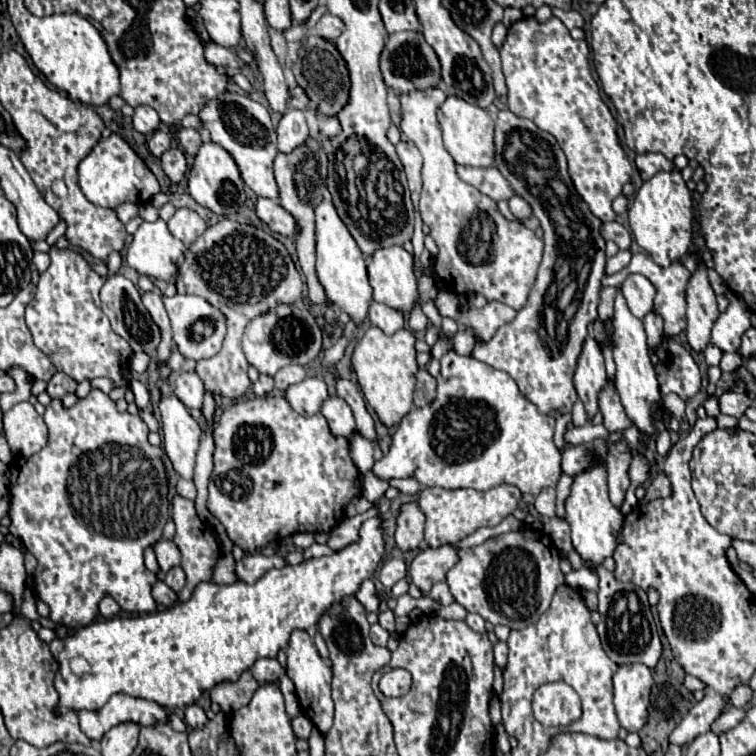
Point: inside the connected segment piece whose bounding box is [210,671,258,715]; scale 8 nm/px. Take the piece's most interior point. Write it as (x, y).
(230, 696)

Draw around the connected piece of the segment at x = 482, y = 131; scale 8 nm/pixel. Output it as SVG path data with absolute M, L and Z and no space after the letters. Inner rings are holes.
M450 95L438 111L438 121L444 135L444 147L458 165L470 165L470 167L494 165L494 121L486 109L470 105L460 97Z

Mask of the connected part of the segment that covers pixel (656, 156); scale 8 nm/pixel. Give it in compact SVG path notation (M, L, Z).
M642 153L642 155L636 155L636 167L638 167L640 177L644 181L654 177L654 173L658 173L658 169L676 169L676 165L672 161L668 161L662 153Z

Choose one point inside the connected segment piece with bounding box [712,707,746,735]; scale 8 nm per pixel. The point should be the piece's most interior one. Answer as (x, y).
(731, 718)

